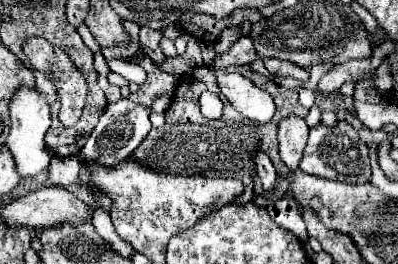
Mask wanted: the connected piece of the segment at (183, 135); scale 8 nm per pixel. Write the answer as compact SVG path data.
M205 66L191 68L179 80L179 86L177 86L175 96L173 96L173 104L165 112L167 122L165 122L163 130L151 130L147 134L147 138L141 142L141 146L131 154L131 158L141 160L145 166L155 168L157 172L189 174L189 176L199 174L199 176L217 176L217 178L239 178L245 184L245 192L243 192L243 196L237 198L237 202L249 202L251 200L251 188L253 188L251 172L255 172L253 158L259 150L263 150L267 156L271 156L271 162L277 168L279 176L287 176L289 170L283 164L283 160L279 158L279 150L277 150L277 122L285 116L291 116L291 114L305 118L305 114L309 110L299 104L297 90L279 88L279 86L273 84L273 80L269 76L261 76L253 70L247 72L247 78L251 78L251 82L257 88L271 94L271 98L277 106L277 112L275 112L271 122L267 122L267 124L253 122L253 120L237 114L231 104L225 104L225 112L223 112L221 120L215 122L215 120L203 118L203 114L199 112L201 92L209 90L209 92L215 92L217 96L221 96L221 90L215 84L215 74L213 74L211 68L205 68Z

